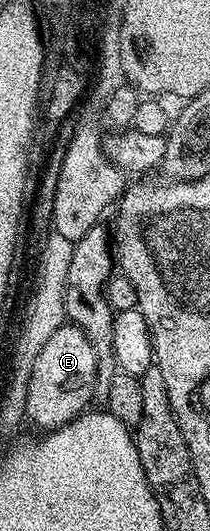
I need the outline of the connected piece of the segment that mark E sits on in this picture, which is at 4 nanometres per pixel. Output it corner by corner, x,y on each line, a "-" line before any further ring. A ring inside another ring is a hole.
66,323
47,339
43,351
33,364
33,374
27,383
25,416
28,424
38,425
41,431
52,431
74,421
90,408
93,388
97,385
99,354
91,339
78,325

